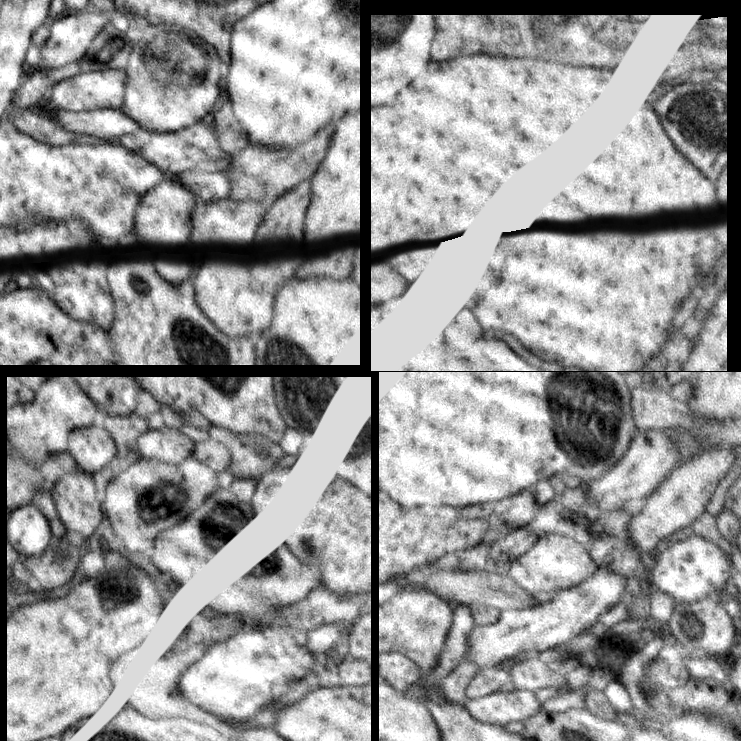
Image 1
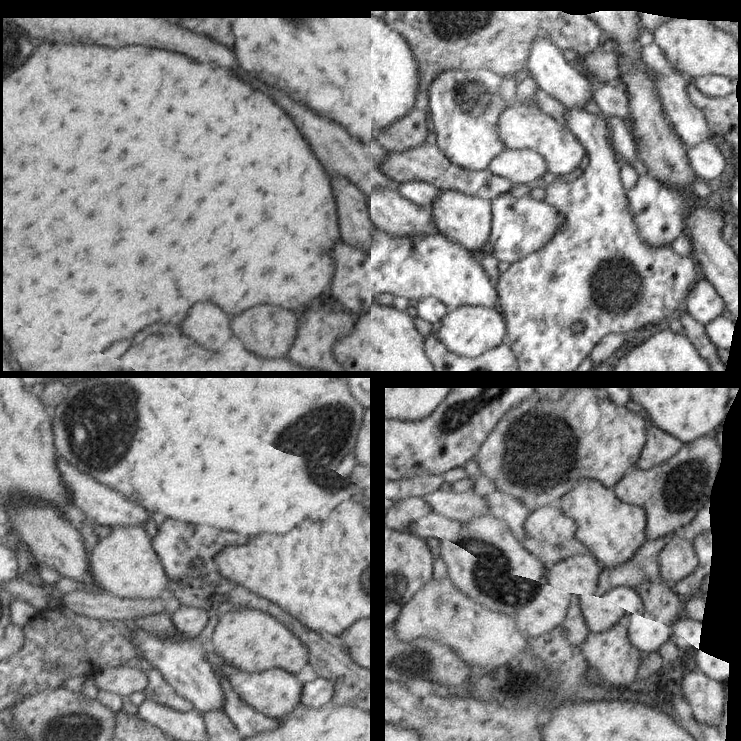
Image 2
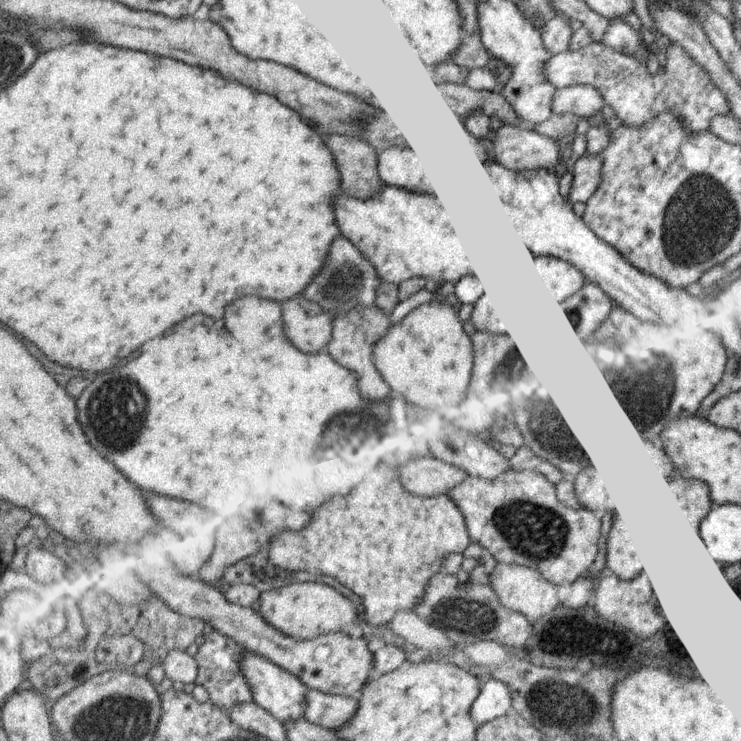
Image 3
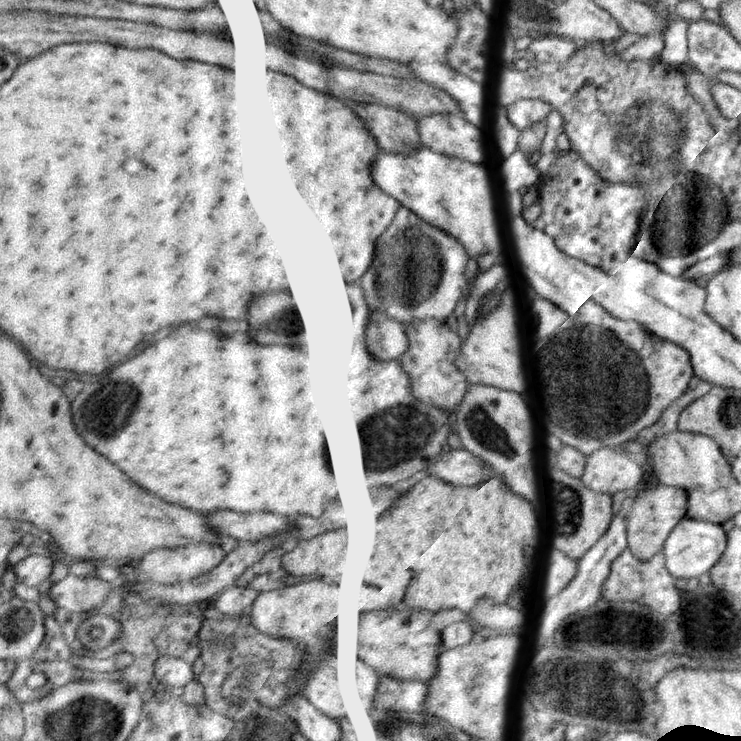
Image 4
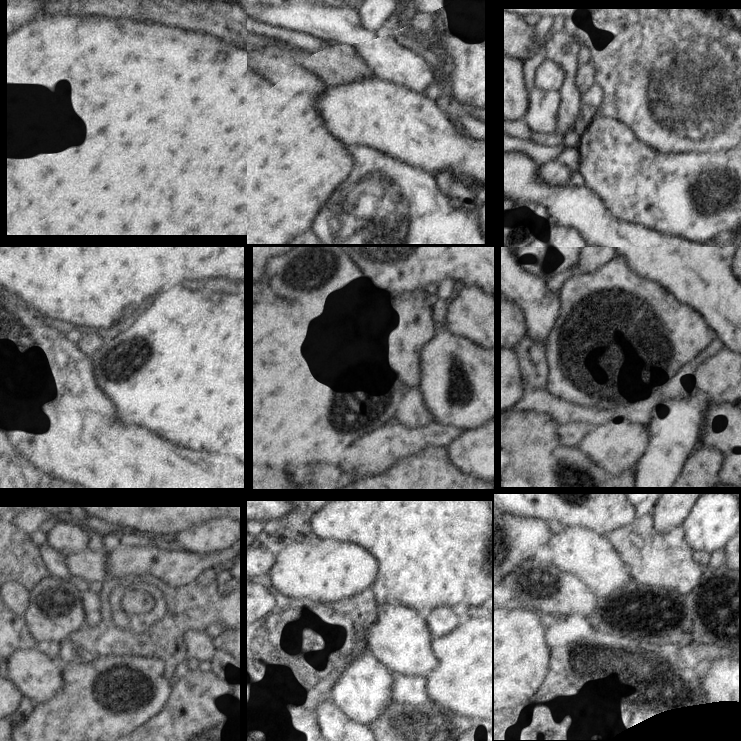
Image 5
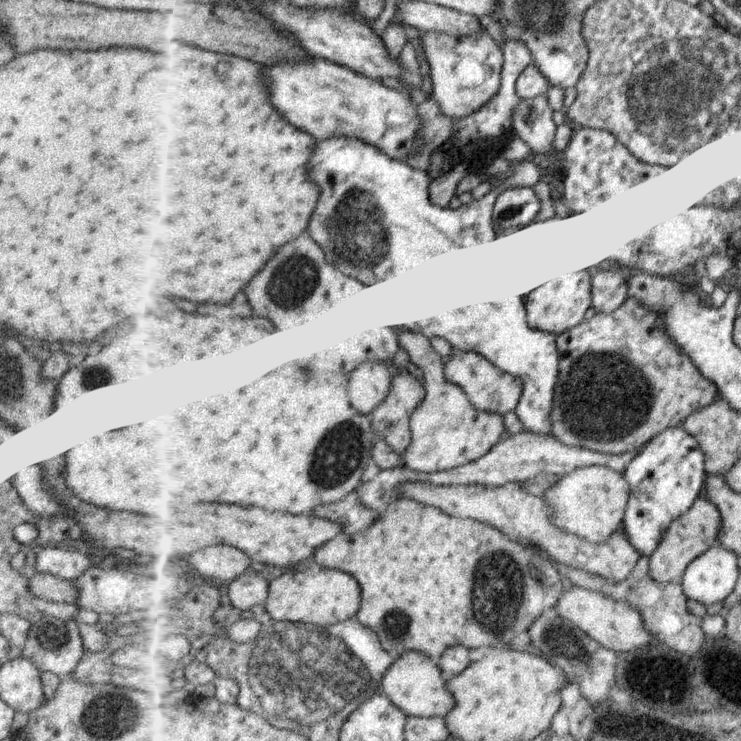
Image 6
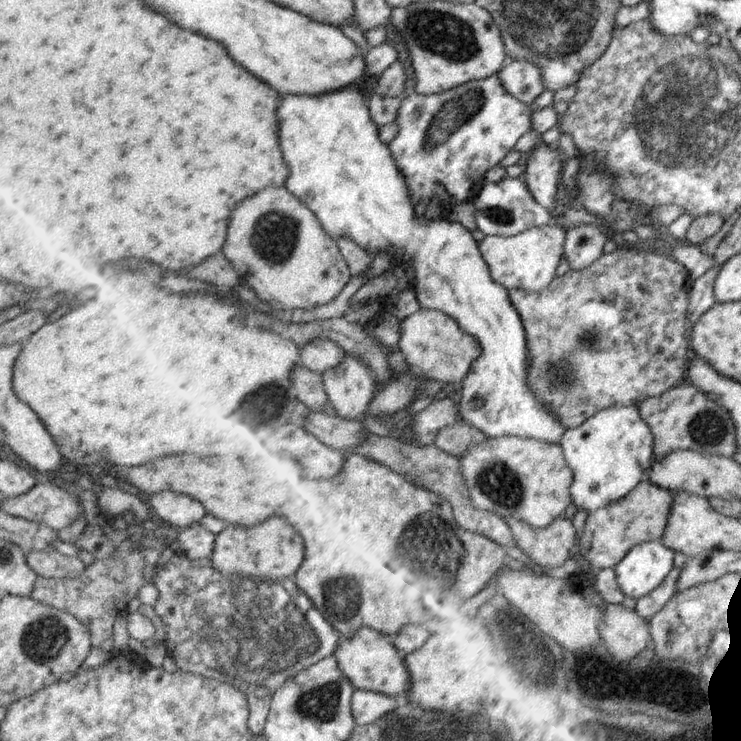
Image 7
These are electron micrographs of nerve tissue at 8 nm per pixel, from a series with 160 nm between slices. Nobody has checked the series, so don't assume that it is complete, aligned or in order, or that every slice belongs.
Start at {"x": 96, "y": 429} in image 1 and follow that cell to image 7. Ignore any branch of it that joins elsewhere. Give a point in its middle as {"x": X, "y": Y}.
{"x": 527, "y": 479}

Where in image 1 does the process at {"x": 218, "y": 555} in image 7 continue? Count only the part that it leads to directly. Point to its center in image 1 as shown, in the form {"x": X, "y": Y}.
{"x": 410, "y": 624}

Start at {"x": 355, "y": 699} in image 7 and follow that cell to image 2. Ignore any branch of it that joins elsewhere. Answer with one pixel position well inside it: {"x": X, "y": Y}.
{"x": 250, "y": 722}

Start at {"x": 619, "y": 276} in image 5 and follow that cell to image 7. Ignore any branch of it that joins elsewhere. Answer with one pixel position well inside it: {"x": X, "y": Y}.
{"x": 609, "y": 337}

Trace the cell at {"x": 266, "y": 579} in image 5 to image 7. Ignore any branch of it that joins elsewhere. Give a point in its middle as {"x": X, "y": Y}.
{"x": 257, "y": 634}

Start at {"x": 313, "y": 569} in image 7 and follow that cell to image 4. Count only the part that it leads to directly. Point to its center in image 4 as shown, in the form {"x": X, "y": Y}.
{"x": 471, "y": 533}

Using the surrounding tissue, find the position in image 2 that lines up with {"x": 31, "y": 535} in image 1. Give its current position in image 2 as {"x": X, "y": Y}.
{"x": 642, "y": 625}

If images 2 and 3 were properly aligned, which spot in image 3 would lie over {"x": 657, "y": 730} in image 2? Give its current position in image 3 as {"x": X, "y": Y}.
{"x": 688, "y": 668}

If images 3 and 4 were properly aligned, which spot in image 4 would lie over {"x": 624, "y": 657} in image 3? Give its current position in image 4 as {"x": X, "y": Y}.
{"x": 640, "y": 631}

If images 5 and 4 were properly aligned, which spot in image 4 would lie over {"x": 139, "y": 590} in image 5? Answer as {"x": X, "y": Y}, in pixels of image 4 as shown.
{"x": 104, "y": 620}

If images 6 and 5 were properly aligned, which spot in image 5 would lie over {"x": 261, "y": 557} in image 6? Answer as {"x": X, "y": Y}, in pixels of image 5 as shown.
{"x": 264, "y": 527}

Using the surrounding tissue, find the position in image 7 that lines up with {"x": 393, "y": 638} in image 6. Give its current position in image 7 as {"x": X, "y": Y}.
{"x": 333, "y": 600}

